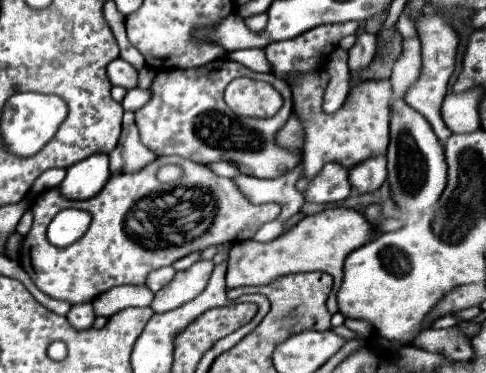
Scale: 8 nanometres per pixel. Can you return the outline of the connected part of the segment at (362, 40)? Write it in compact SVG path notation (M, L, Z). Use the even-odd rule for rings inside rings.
M359 34L355 46L349 50L351 74L365 70L373 58L375 58L375 36L373 34Z

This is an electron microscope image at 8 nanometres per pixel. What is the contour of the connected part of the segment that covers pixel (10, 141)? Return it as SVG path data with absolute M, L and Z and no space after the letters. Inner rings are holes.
M35 92L13 94L13 98L5 104L3 110L3 120L1 120L3 142L9 148L9 152L17 156L33 156L53 138L53 134L59 130L65 118L67 118L67 104L59 96L45 96Z

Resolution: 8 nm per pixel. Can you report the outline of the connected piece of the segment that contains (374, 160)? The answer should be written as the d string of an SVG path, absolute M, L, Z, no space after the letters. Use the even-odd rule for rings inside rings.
M371 156L369 160L363 160L361 164L355 164L353 170L349 170L349 180L361 194L375 192L385 182L385 178L385 156Z

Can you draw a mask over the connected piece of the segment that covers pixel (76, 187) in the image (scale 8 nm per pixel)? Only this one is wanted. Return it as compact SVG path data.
M93 154L79 164L67 168L67 176L61 182L59 190L63 196L73 200L93 198L109 180L109 156L107 154Z

